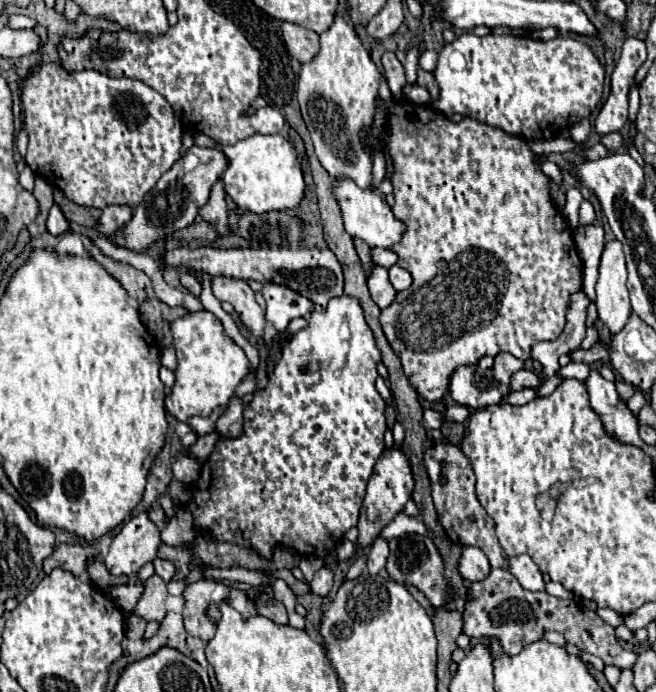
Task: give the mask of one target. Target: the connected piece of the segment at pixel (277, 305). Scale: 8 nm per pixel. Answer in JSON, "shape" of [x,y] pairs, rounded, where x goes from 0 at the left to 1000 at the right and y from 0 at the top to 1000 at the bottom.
{"shape":[[[413,408],[401,410],[401,431],[404,462],[413,465],[425,480],[431,480],[447,460],[468,457],[468,451],[474,451],[477,442],[465,428]]]}

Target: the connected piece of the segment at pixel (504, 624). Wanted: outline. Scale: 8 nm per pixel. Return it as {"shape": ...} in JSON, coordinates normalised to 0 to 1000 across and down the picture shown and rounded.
{"shape":[[[748,821],[745,832],[712,847],[712,870],[706,882],[706,913],[715,922],[758,922],[773,945],[788,945],[797,934],[825,925],[831,913],[849,910],[864,928],[877,931],[886,942],[919,951],[922,960],[944,965],[962,965],[968,945],[950,939],[938,922],[938,910],[919,899],[904,882],[892,879],[880,867],[855,867],[834,855],[800,853],[788,835],[770,821]]]}

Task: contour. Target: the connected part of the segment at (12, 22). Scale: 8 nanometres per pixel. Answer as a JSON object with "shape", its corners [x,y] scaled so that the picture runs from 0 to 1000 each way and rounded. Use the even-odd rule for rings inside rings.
{"shape":[[[17,20],[11,38],[17,40],[53,40],[53,29],[47,32],[44,23],[32,23],[32,20]]]}

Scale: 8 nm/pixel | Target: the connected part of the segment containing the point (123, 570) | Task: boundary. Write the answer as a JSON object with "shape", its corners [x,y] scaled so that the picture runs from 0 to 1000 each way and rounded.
{"shape":[[[215,740],[184,760],[166,789],[160,818],[172,832],[203,832],[239,803],[242,789],[242,763],[224,749],[224,740]]]}

